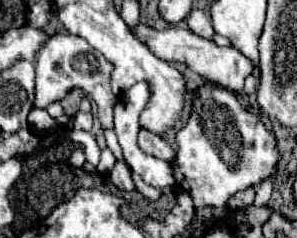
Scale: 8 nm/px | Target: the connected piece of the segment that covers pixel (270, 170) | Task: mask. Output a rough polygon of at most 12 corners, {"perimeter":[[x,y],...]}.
{"perimeter":[[211,81],[175,131],[177,185],[225,207],[277,173],[277,139]]}

